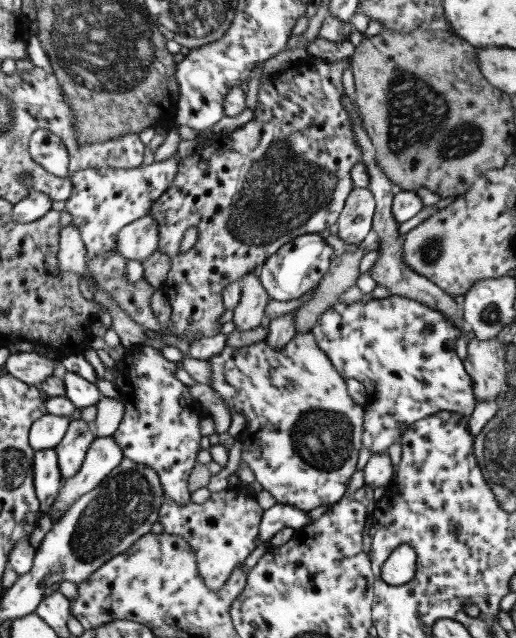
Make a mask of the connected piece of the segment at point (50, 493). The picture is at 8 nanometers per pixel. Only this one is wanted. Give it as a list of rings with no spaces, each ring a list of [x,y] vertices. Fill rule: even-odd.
[[[40,449],[33,455],[33,483],[42,512],[52,509],[63,483],[57,462],[57,453],[52,449]]]

